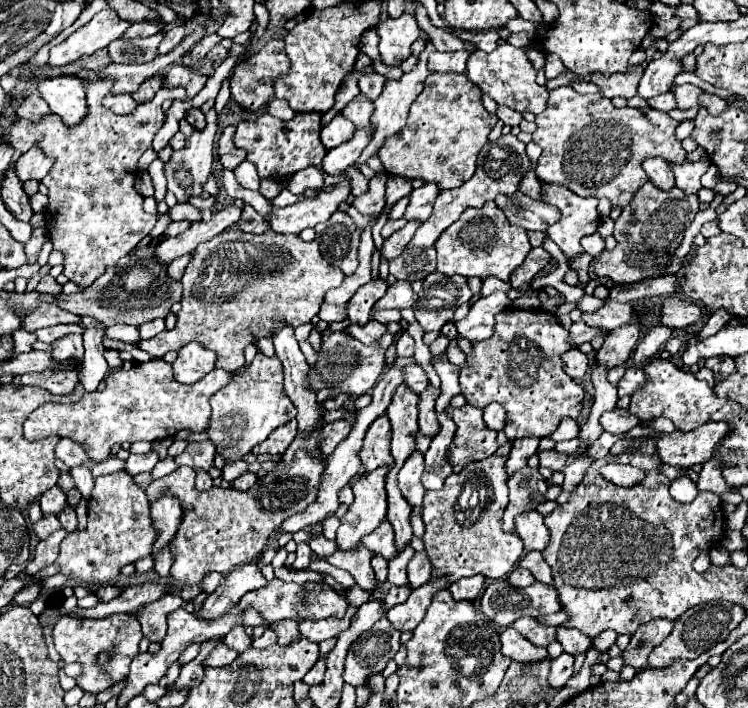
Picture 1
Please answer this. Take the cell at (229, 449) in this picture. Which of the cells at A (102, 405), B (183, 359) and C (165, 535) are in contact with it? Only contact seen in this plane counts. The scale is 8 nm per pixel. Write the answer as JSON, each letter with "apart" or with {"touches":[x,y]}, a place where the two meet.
{"A":{"touches":[210,405]},"B":"apart","C":"apart"}

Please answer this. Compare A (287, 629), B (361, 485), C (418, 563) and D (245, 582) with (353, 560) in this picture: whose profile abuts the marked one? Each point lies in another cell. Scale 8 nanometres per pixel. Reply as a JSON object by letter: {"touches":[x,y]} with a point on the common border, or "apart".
{"A":"apart","B":{"touches":[351,550]},"C":"apart","D":"apart"}

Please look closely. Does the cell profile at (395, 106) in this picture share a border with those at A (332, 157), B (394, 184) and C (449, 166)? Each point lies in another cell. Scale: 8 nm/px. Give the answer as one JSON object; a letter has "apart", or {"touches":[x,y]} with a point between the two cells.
{"A":{"touches":[366,145]},"B":"apart","C":{"touches":[407,114]}}

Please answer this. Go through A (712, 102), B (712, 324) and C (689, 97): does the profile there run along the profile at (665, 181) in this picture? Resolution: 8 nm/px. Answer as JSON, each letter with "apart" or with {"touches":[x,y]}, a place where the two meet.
{"A":"apart","B":"apart","C":"apart"}

